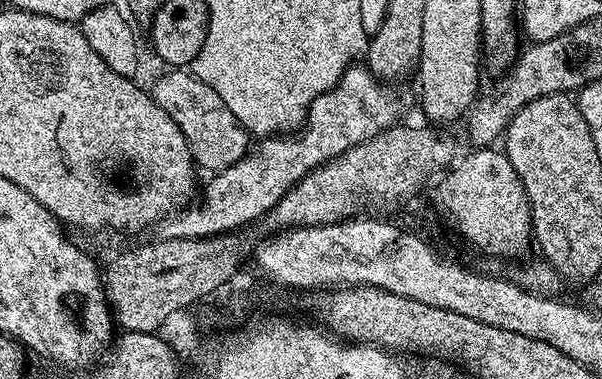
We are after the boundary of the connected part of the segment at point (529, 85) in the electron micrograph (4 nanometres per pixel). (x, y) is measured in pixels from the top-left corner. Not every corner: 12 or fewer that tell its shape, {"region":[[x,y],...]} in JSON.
{"region":[[564,40],[520,52],[509,76],[464,120],[469,147],[504,136],[513,115],[550,93],[585,85],[558,65]]}

